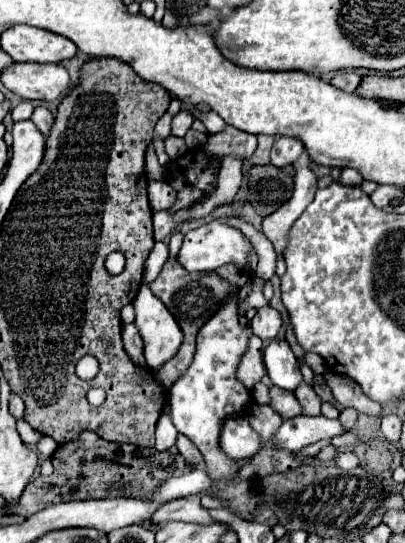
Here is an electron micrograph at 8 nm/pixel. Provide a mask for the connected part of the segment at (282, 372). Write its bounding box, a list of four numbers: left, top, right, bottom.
[264,340,302,392]

